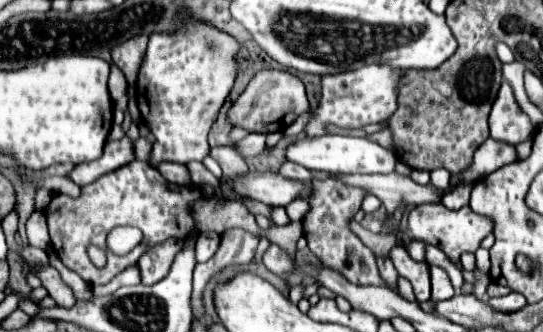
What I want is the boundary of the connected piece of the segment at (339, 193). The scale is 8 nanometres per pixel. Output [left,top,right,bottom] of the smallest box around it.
[302,178,384,286]

